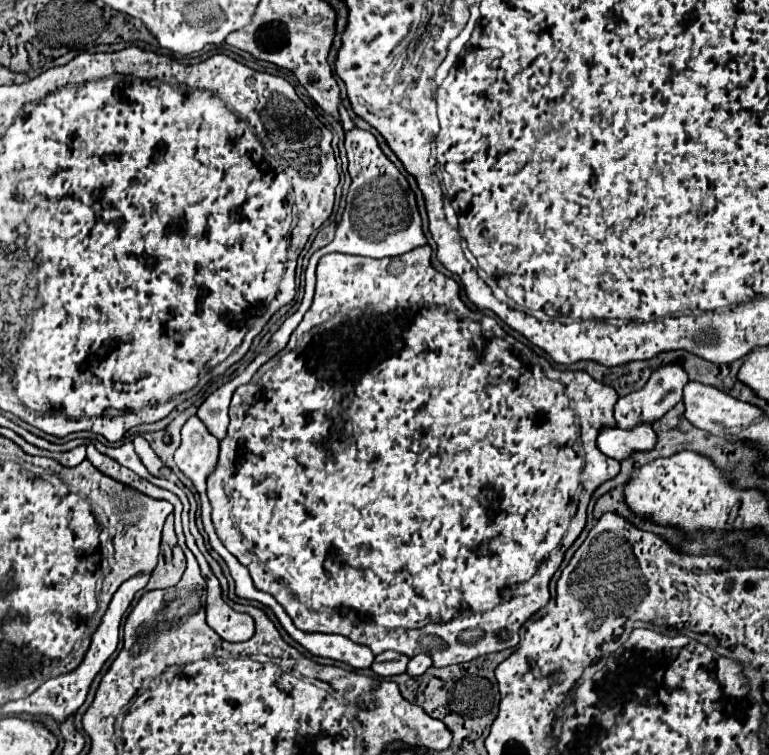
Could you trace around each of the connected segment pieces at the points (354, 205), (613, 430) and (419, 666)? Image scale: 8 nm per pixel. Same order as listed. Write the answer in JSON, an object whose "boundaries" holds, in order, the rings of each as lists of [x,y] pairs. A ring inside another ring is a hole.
{"boundaries":[[[[352,128],[346,130],[346,152],[348,152],[348,172],[352,178],[348,196],[346,196],[346,208],[342,214],[342,220],[338,224],[336,236],[330,244],[326,244],[324,248],[316,250],[310,256],[308,268],[306,268],[306,294],[302,298],[300,308],[284,320],[284,324],[272,334],[268,346],[264,348],[262,354],[258,354],[242,374],[238,374],[236,378],[232,378],[230,382],[226,382],[224,386],[220,386],[218,390],[214,390],[198,408],[196,416],[208,426],[208,430],[222,440],[228,428],[228,404],[230,398],[234,394],[234,390],[242,384],[248,384],[250,378],[256,374],[256,370],[268,362],[274,354],[278,354],[286,344],[290,334],[296,330],[296,326],[300,324],[302,316],[306,314],[306,310],[312,304],[312,296],[314,296],[314,284],[316,284],[316,264],[318,260],[328,254],[328,252],[344,252],[344,254],[360,254],[360,256],[372,256],[372,258],[386,258],[386,256],[400,256],[406,254],[418,246],[426,244],[426,236],[422,232],[422,218],[418,212],[418,204],[416,204],[416,196],[408,186],[408,180],[404,178],[404,174],[386,158],[386,154],[380,150],[378,140],[374,138],[374,134],[362,130],[362,128]]],[[[640,422],[630,430],[618,426],[602,426],[598,434],[598,448],[616,460],[626,458],[634,450],[650,450],[656,444],[656,434],[648,422]]],[[[418,654],[418,656],[410,658],[406,672],[408,672],[410,676],[420,676],[420,674],[424,674],[424,670],[430,668],[430,666],[432,666],[432,660],[430,660],[426,654]]]]}

